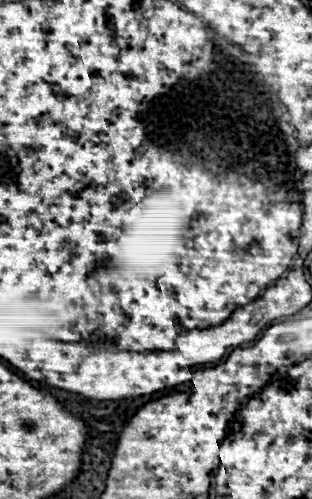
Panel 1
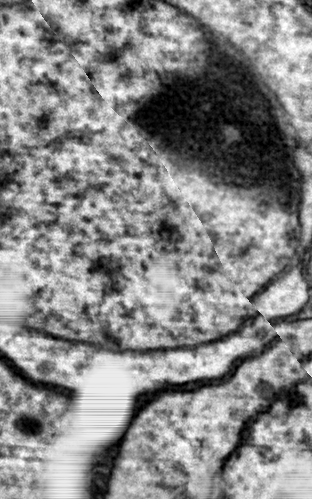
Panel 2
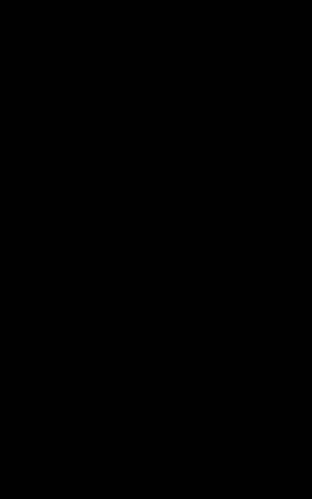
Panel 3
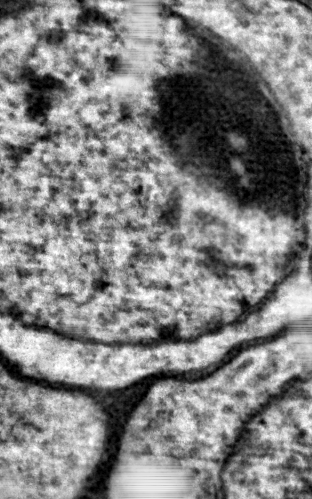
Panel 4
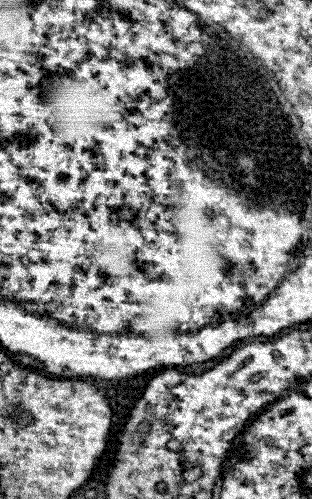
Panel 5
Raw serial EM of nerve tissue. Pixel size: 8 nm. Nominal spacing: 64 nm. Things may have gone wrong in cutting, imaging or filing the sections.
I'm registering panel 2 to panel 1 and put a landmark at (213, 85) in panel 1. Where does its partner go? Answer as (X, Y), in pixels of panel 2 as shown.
(211, 86)

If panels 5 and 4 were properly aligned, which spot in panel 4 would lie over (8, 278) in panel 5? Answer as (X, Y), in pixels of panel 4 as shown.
(5, 290)

